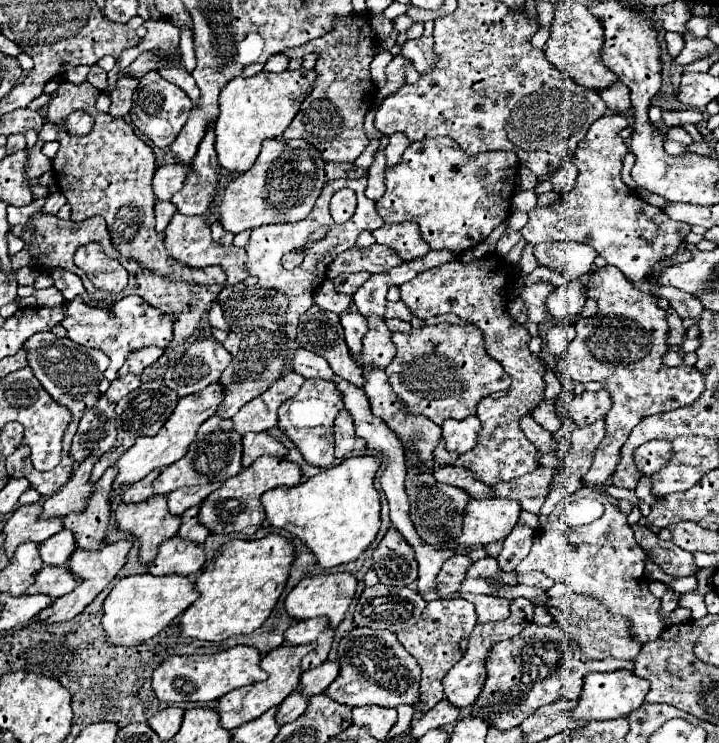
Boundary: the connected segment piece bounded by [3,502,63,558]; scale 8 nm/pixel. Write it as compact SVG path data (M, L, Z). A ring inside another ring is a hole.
M41 502L31 504L31 506L21 506L7 520L7 524L3 526L3 534L5 534L5 546L3 548L5 548L7 558L13 556L15 548L21 542L25 542L25 540L43 542L43 540L47 540L53 534L63 530L63 518L43 520L41 510L43 510Z

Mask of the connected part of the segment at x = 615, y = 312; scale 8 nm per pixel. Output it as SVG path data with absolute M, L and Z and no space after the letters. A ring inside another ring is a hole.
M603 266L589 276L587 294L597 300L597 314L575 324L577 336L565 354L567 374L577 382L599 382L613 398L613 408L605 420L605 438L595 450L593 464L585 474L585 486L605 484L619 464L621 446L629 438L635 424L651 414L677 410L699 398L703 392L703 374L695 366L669 368L661 364L661 356L669 350L667 314L657 306L657 298L637 290L615 270Z

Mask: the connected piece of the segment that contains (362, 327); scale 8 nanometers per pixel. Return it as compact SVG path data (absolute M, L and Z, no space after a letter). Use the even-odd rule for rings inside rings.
M343 312L341 314L341 326L345 330L345 342L349 346L349 354L355 358L357 364L359 362L359 356L361 356L361 340L365 336L365 330L367 330L367 320L359 314L359 312Z

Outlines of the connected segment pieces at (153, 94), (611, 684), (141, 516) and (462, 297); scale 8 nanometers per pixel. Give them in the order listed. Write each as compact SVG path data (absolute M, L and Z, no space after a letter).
M149 72L139 80L139 90L135 92L135 102L129 112L129 118L139 134L147 136L157 148L167 148L185 126L191 106L193 104L187 94L183 94L177 86L171 86L167 80L159 78L159 74Z
M629 670L619 672L591 672L585 678L585 686L575 708L575 718L583 720L615 720L619 716L627 716L629 712L637 710L649 692L649 682L645 678L635 676Z
M155 494L145 502L125 504L121 502L115 510L115 518L121 530L131 532L141 542L141 562L151 564L159 552L159 544L177 536L181 516L167 510L167 496Z
M483 256L467 264L451 262L447 266L427 270L415 276L411 282L399 286L401 300L413 312L415 318L427 320L439 314L453 312L461 320L477 324L483 332L487 354L495 358L511 378L511 386L507 388L505 396L485 396L479 402L477 416L481 420L481 432L477 436L477 446L461 454L453 462L453 466L463 466L471 470L477 480L491 488L499 482L509 482L517 476L529 474L535 468L539 468L537 450L521 432L519 420L531 414L531 410L535 410L543 398L545 364L529 352L527 344L531 336L527 328L517 324L507 312L507 294L511 290L515 272L517 268L513 268L503 256Z

